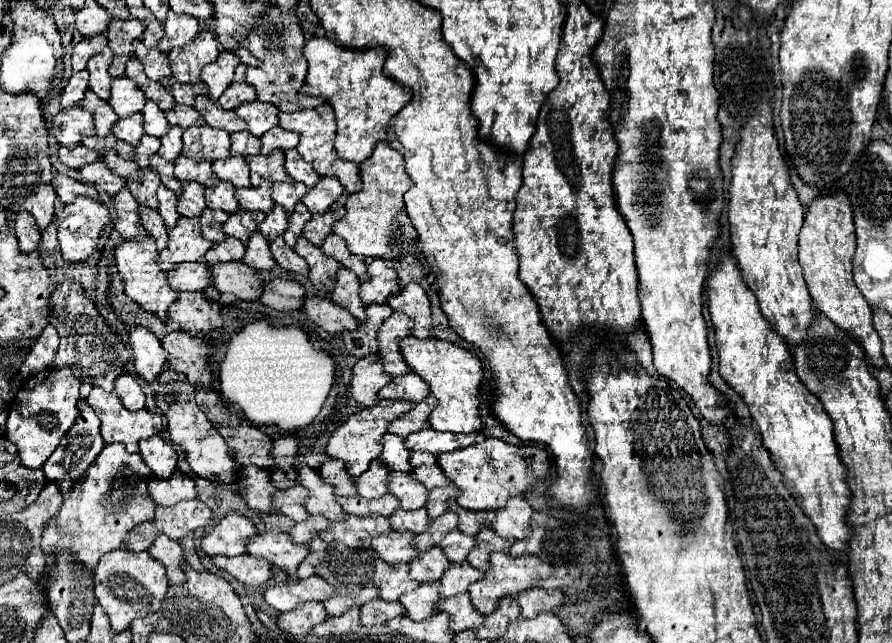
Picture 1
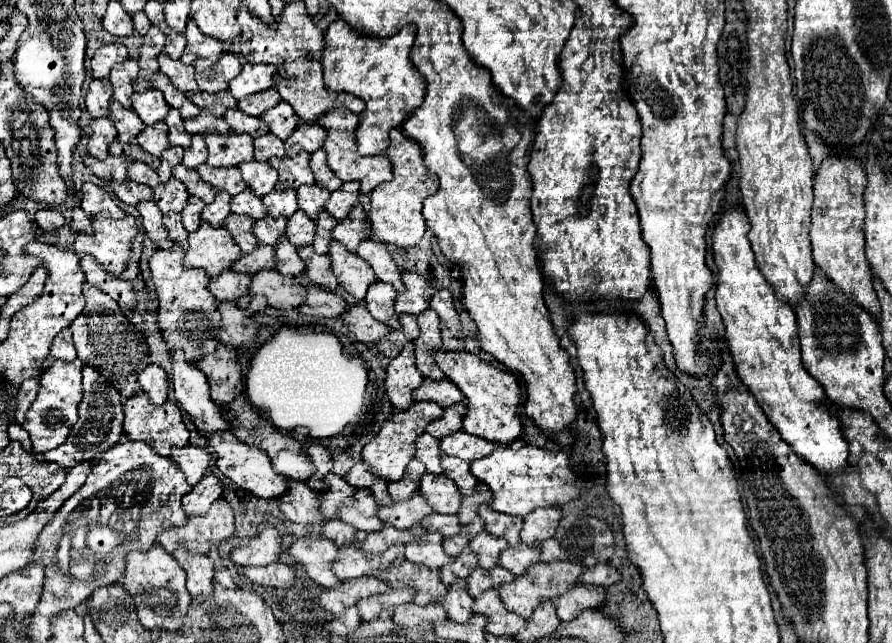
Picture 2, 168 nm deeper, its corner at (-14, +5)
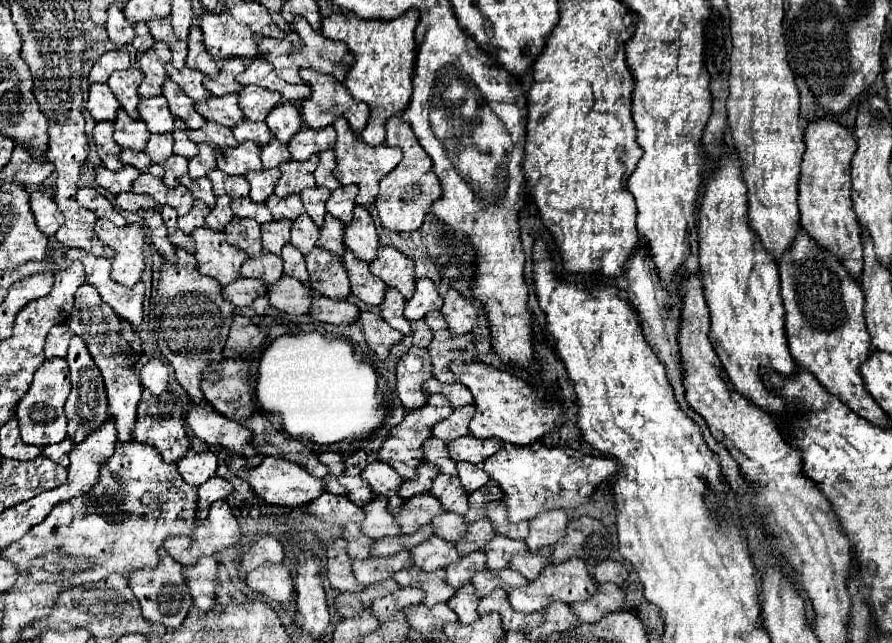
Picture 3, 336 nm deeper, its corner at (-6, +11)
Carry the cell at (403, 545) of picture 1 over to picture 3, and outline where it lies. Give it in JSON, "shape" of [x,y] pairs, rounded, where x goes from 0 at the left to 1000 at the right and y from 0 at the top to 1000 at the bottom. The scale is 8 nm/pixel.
{"shape":[[[484,832],[482,838],[466,848],[460,857],[460,866],[462,866],[464,879],[469,879],[475,888],[498,885],[498,882],[502,882],[502,876],[509,876],[516,869],[516,863],[511,860],[511,851],[491,832]]]}

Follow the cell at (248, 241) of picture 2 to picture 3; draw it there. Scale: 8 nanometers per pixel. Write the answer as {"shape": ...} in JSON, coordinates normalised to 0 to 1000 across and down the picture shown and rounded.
{"shape":[[[262,337],[251,353],[253,375],[267,387],[271,387],[278,400],[289,400],[294,390],[294,372],[291,372],[291,347],[285,341],[271,341]]]}

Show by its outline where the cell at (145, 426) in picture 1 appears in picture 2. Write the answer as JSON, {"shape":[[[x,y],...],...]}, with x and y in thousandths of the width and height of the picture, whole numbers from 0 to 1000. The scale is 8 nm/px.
{"shape":[[[159,608],[139,624],[139,673],[148,686],[166,689],[177,708],[186,708],[186,711],[191,711],[193,695],[209,695],[211,680],[213,680],[206,655],[204,655],[202,636],[195,627],[186,624],[184,630],[175,633],[168,627],[168,621]]]}

